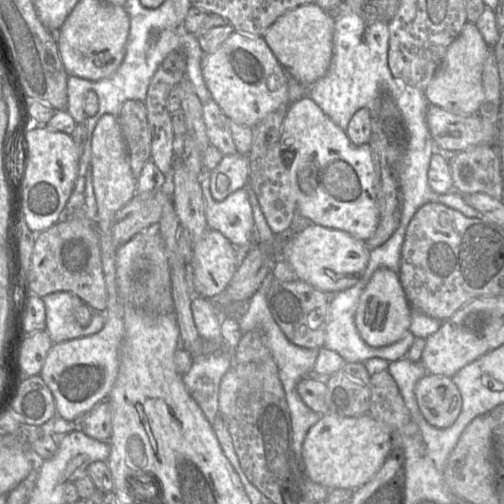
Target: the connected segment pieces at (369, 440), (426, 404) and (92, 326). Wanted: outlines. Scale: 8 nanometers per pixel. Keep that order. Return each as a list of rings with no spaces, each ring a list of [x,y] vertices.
[[[328,412],[310,427],[304,442],[302,458],[306,476],[328,489],[357,489],[380,469],[392,451],[389,429],[369,413],[346,417]]]
[[[427,373],[417,381],[415,395],[424,418],[434,427],[451,426],[461,412],[462,396],[451,377]]]
[[[53,292],[41,298],[46,312],[45,330],[53,344],[90,336],[105,324],[105,314],[93,311],[89,324],[81,326],[76,321],[75,309],[83,301],[70,292]]]

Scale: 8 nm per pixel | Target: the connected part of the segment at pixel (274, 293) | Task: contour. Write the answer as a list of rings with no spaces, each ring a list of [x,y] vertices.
[[[274,278],[266,299],[274,320],[293,344],[305,348],[324,347],[330,304],[325,292],[298,278],[288,282]]]

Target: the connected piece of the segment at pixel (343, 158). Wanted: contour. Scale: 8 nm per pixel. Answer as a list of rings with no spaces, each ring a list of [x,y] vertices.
[[[309,96],[289,104],[280,141],[294,153],[290,183],[296,211],[311,223],[345,231],[363,241],[369,240],[379,221],[374,189],[376,170],[369,144],[352,143],[345,130],[336,125]]]

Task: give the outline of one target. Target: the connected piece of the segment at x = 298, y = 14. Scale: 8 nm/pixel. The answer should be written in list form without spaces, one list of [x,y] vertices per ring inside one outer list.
[[[315,2],[287,11],[262,36],[282,67],[309,88],[322,78],[333,56],[334,19]]]

